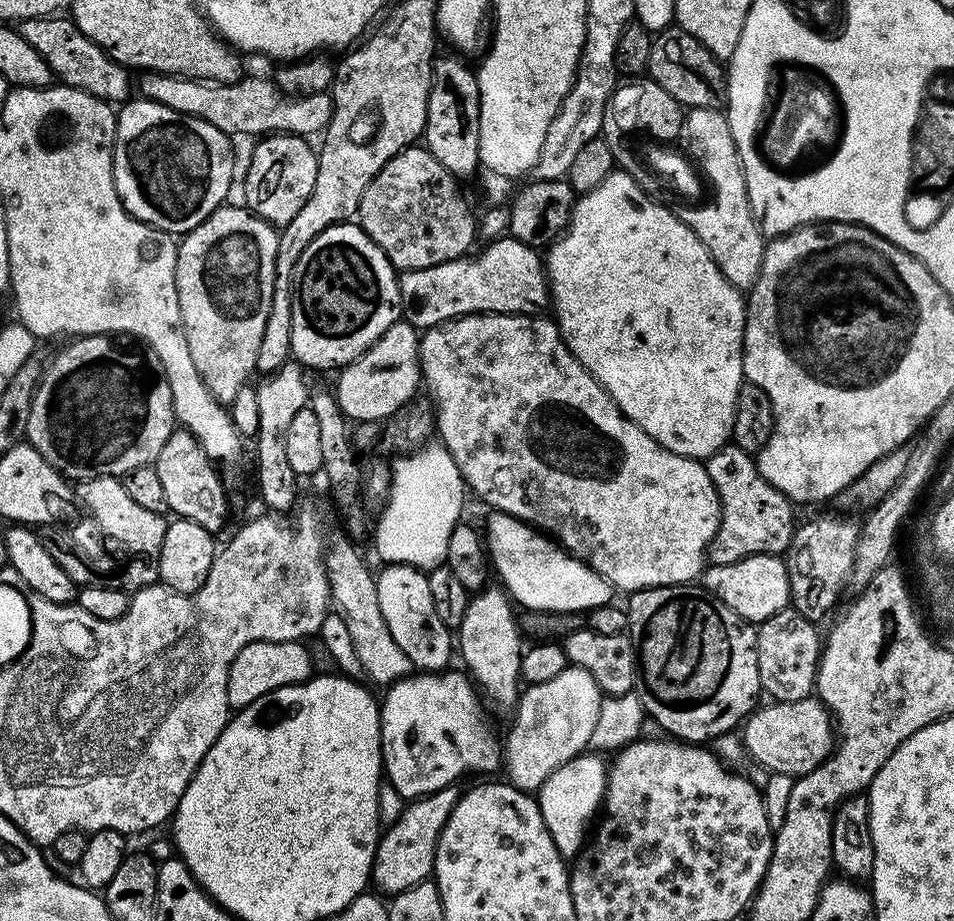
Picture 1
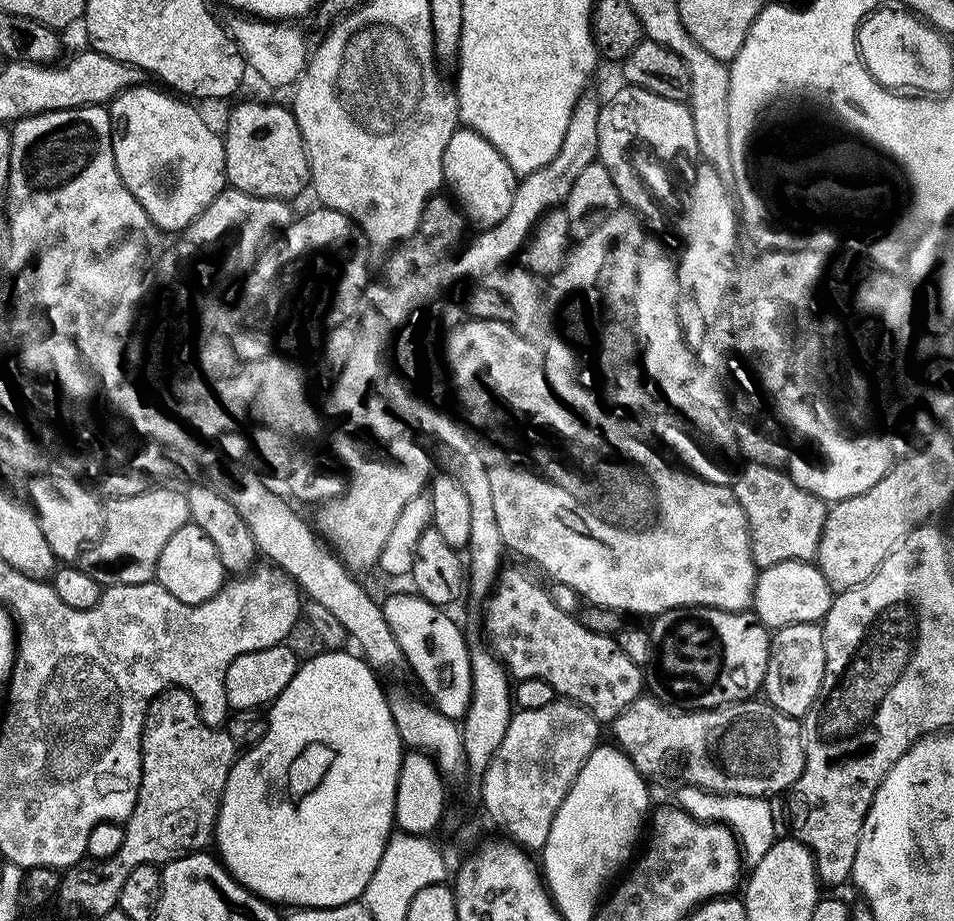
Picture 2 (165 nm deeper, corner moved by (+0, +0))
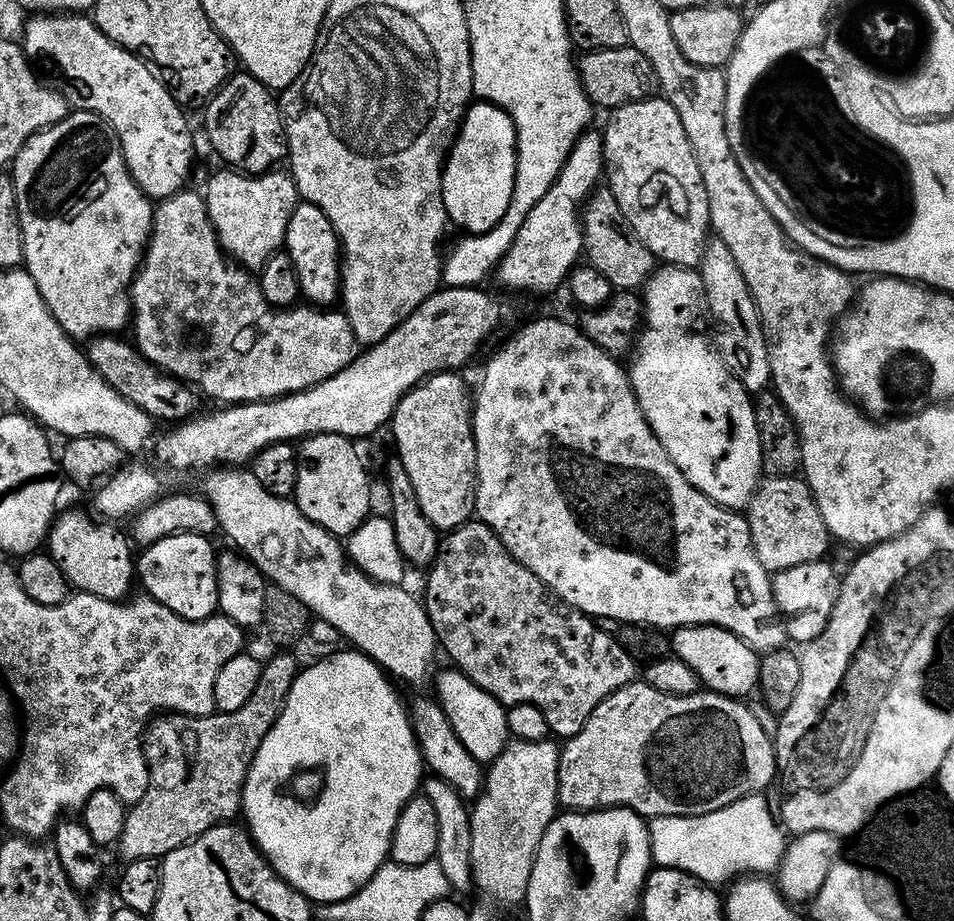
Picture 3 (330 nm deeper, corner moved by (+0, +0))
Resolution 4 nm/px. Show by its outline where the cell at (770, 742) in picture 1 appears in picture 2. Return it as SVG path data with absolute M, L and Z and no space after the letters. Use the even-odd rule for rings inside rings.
M641 694L620 717L611 721L611 739L615 747L625 752L645 778L684 780L685 785L702 788L721 796L759 796L772 798L775 792L787 793L804 769L804 747L800 720L787 716L760 698L739 700L717 708L685 710L667 704L648 694Z

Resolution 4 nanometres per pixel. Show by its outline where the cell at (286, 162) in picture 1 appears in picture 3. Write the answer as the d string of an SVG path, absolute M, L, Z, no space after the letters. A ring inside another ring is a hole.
M240 70L228 77L214 95L207 101L204 112L204 132L212 143L212 148L224 159L225 165L249 174L259 174L277 167L279 160L286 156L286 141L284 138L284 119L280 117L280 105L273 89L266 87L261 80Z

